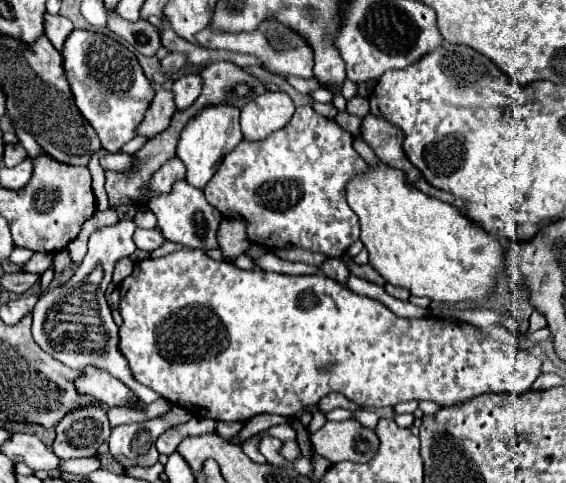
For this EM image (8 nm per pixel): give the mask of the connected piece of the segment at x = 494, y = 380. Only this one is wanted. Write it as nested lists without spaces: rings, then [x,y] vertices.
[[[177,251],[161,259],[145,259],[143,261],[143,271],[137,267],[131,277],[127,277],[121,285],[121,301],[119,301],[119,313],[123,317],[123,325],[119,327],[119,349],[121,355],[127,359],[129,369],[133,373],[133,379],[139,381],[145,387],[151,387],[157,391],[161,397],[171,401],[173,405],[179,405],[187,409],[193,417],[209,417],[217,421],[247,421],[259,413],[275,413],[275,415],[295,415],[301,411],[305,405],[317,403],[321,397],[325,397],[331,391],[343,393],[347,399],[357,403],[359,407],[395,407],[401,401],[435,401],[439,407],[463,403],[471,397],[483,395],[483,393],[515,393],[521,395],[529,391],[531,383],[539,377],[541,373],[541,361],[523,349],[517,347],[517,339],[511,339],[509,343],[497,341],[489,337],[483,329],[473,327],[473,325],[455,325],[447,321],[439,321],[435,317],[427,319],[401,319],[395,313],[391,313],[385,305],[381,305],[375,299],[355,295],[341,283],[323,277],[323,275],[281,275],[281,273],[267,273],[261,269],[237,269],[233,263],[227,261],[213,261],[205,255],[205,251]]]

